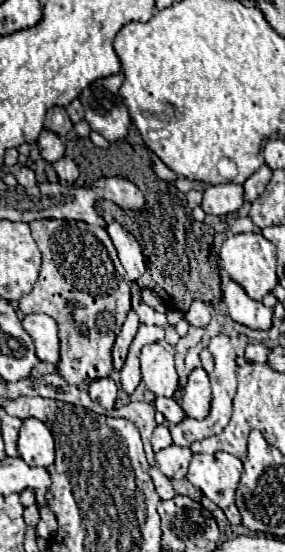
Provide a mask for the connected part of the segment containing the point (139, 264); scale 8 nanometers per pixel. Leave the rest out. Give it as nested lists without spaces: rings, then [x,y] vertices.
[[[110,223],[106,231],[108,231],[108,235],[114,241],[114,247],[118,251],[120,263],[126,269],[128,279],[130,281],[138,281],[144,275],[144,271],[146,271],[146,259],[144,259],[140,243],[120,223]]]

